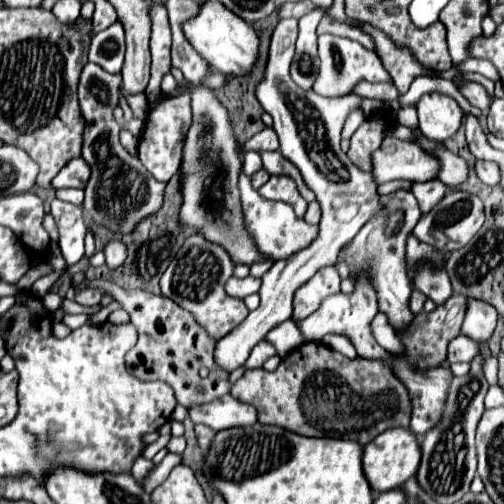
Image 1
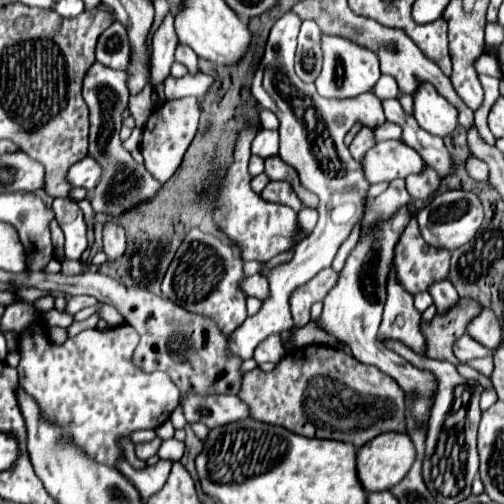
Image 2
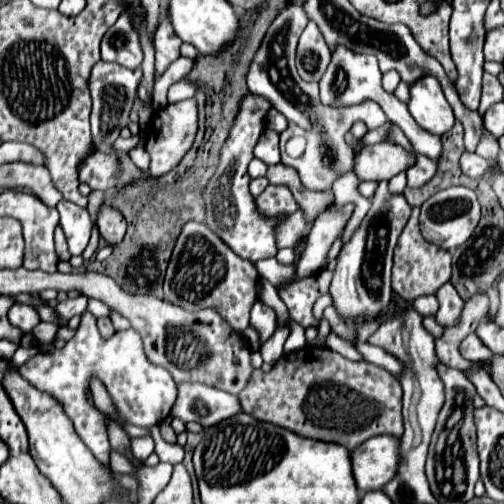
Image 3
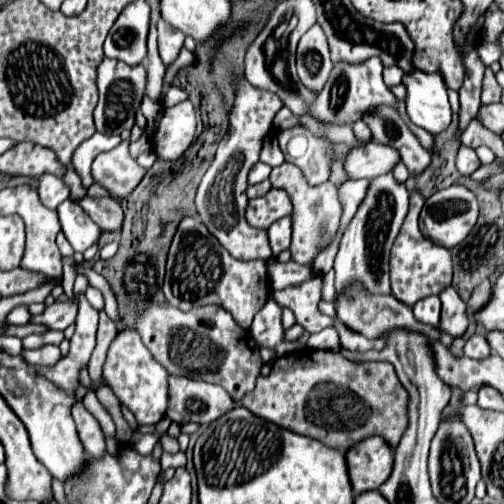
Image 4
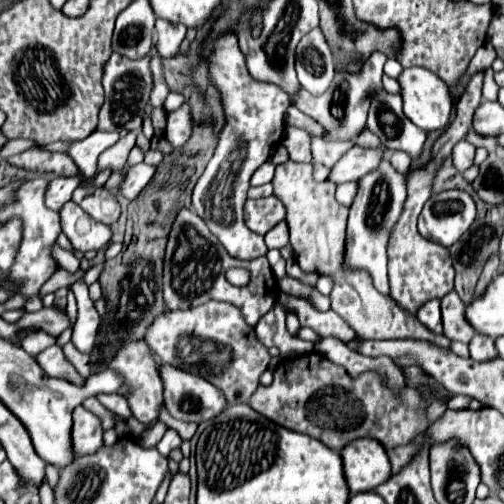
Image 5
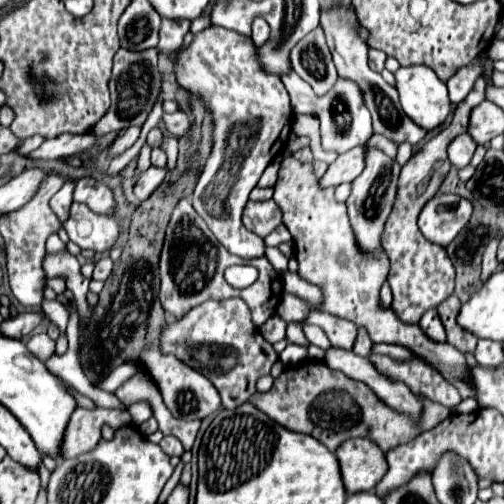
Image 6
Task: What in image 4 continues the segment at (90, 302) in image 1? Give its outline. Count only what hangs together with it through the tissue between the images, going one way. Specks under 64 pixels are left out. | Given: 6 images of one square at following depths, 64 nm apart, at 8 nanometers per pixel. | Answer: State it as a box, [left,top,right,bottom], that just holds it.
[32,298,78,330]

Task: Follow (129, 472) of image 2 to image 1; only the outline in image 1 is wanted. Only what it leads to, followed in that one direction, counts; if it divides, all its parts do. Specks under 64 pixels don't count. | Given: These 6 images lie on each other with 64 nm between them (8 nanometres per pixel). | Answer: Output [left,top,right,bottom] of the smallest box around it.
[144,452,182,492]

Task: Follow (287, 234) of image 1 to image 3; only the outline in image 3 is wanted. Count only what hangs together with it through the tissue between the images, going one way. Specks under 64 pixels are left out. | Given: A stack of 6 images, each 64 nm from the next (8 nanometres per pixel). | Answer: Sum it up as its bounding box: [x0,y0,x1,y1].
[206,94,288,262]

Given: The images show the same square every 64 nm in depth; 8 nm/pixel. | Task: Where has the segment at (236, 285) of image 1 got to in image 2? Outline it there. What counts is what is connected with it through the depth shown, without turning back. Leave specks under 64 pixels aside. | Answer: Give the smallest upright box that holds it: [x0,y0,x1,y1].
[240,274,268,300]

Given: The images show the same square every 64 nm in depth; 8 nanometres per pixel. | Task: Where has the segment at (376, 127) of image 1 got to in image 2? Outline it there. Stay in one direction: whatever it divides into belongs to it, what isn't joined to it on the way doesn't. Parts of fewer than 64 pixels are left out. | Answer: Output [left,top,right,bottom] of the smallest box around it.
[350,126,376,162]

